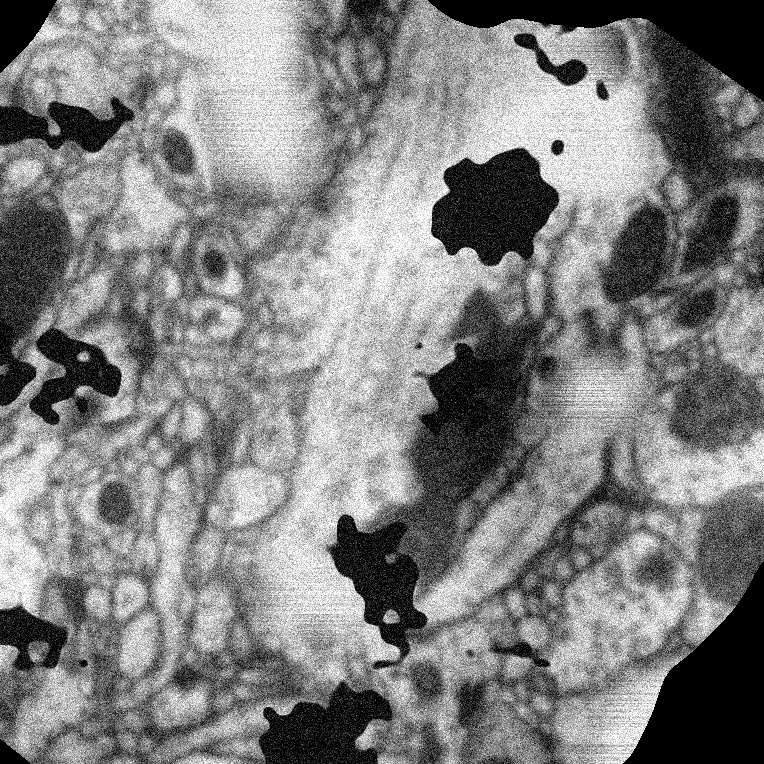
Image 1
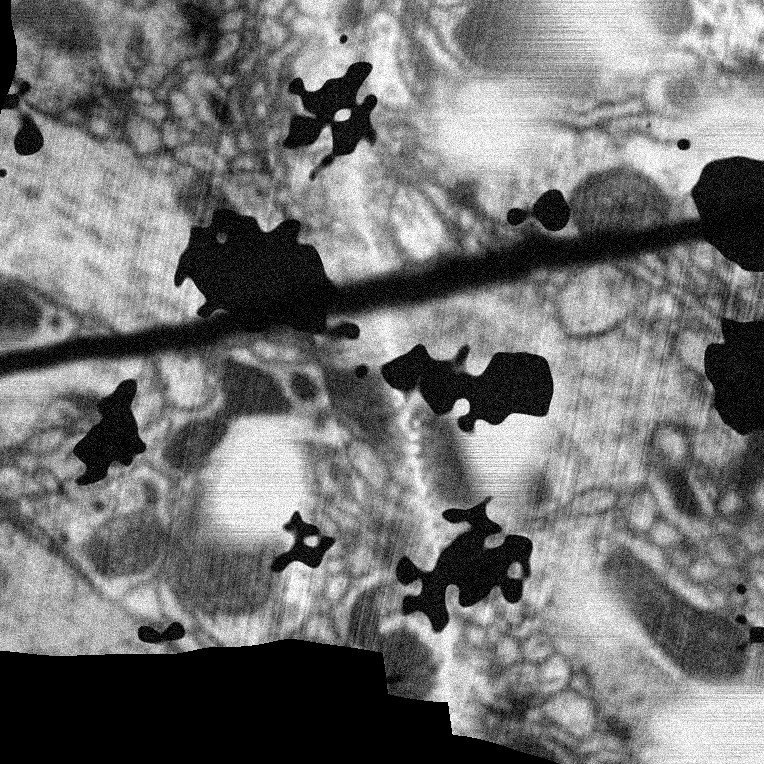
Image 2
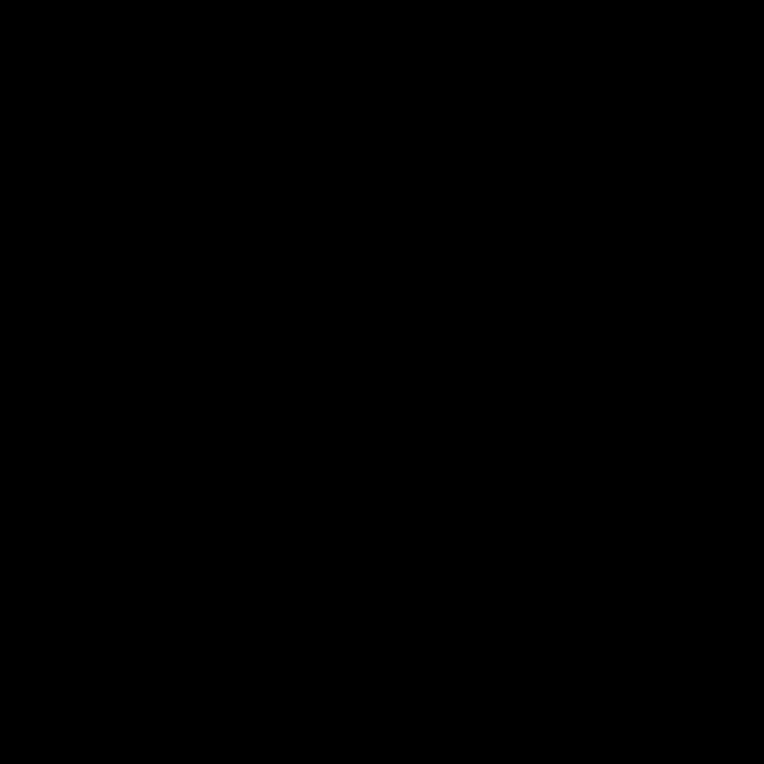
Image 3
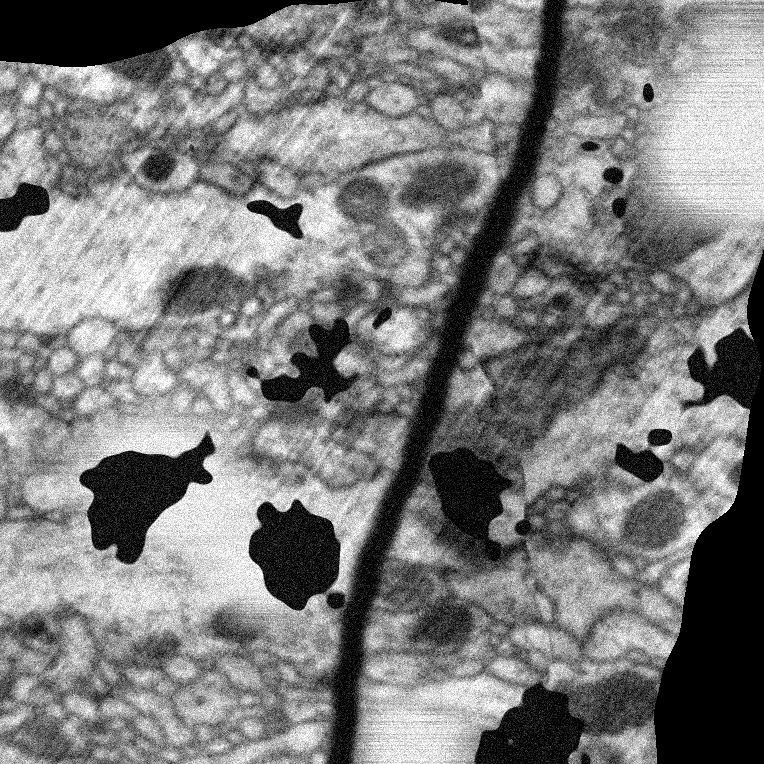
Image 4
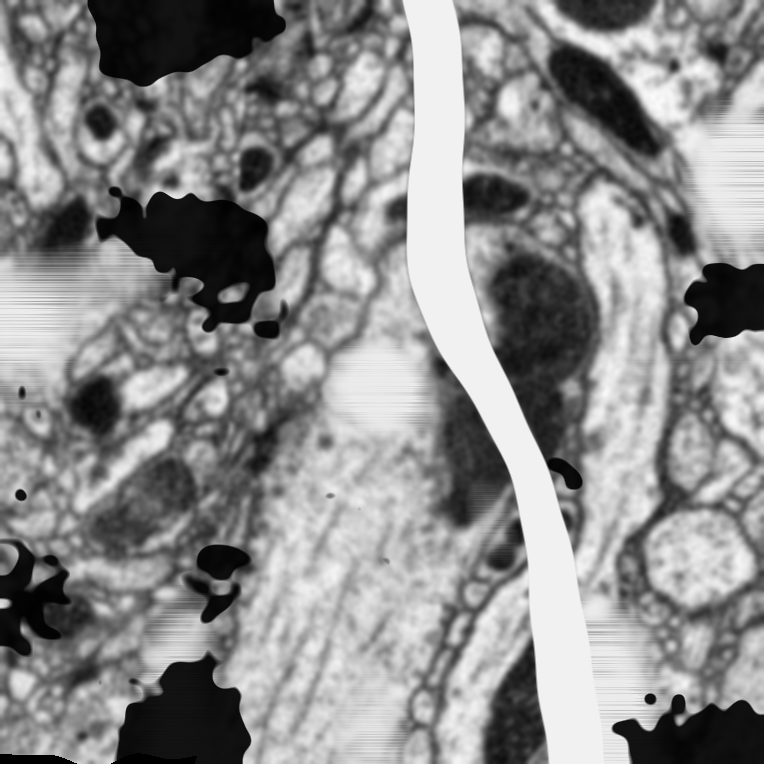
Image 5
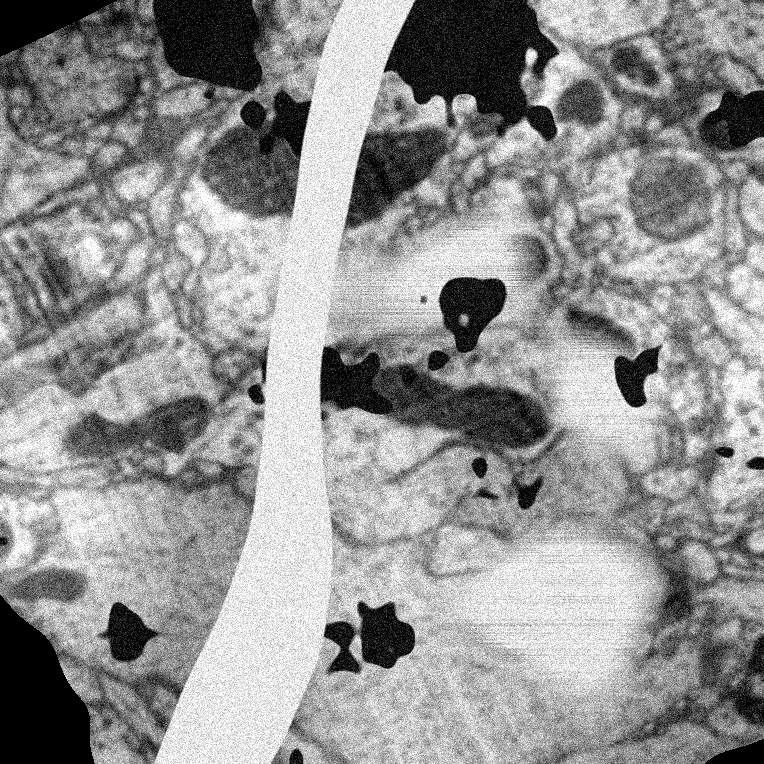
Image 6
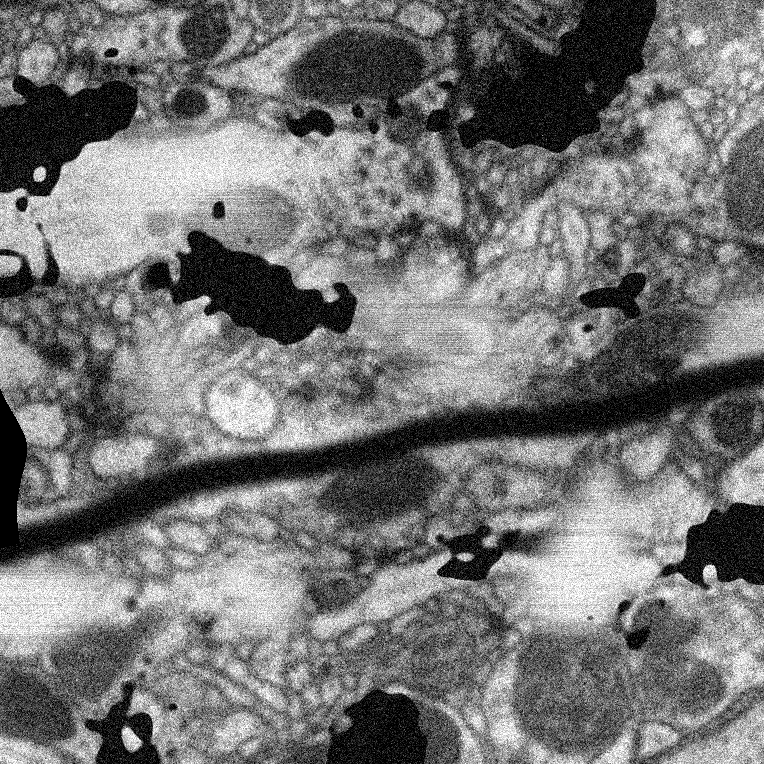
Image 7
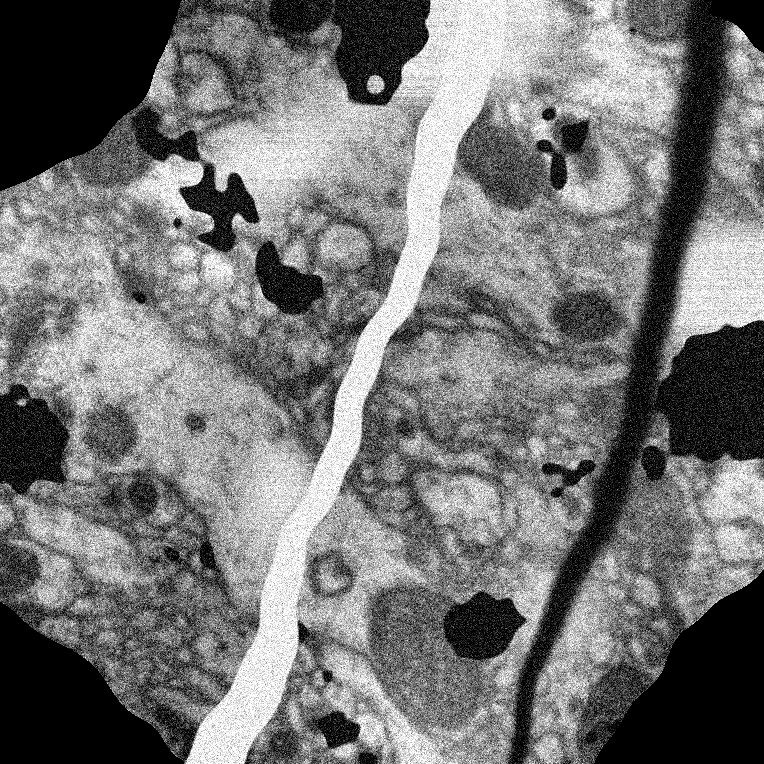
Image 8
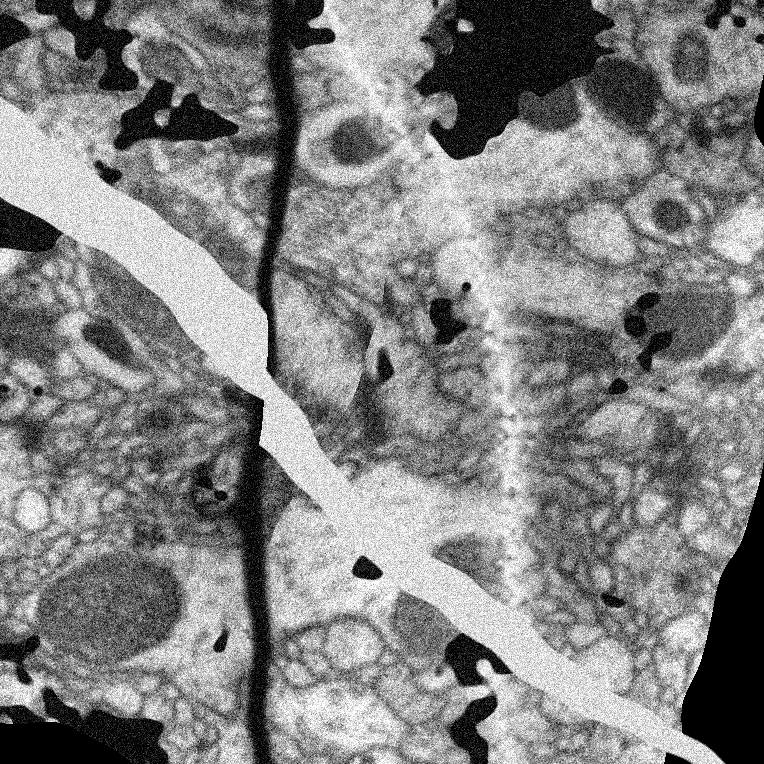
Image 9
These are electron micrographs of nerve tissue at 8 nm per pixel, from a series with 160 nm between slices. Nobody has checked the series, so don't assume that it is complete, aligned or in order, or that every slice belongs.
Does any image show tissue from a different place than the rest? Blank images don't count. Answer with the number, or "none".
6

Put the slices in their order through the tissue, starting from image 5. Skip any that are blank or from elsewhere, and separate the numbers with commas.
5, 1, 2, 7, 4, 8, 9

